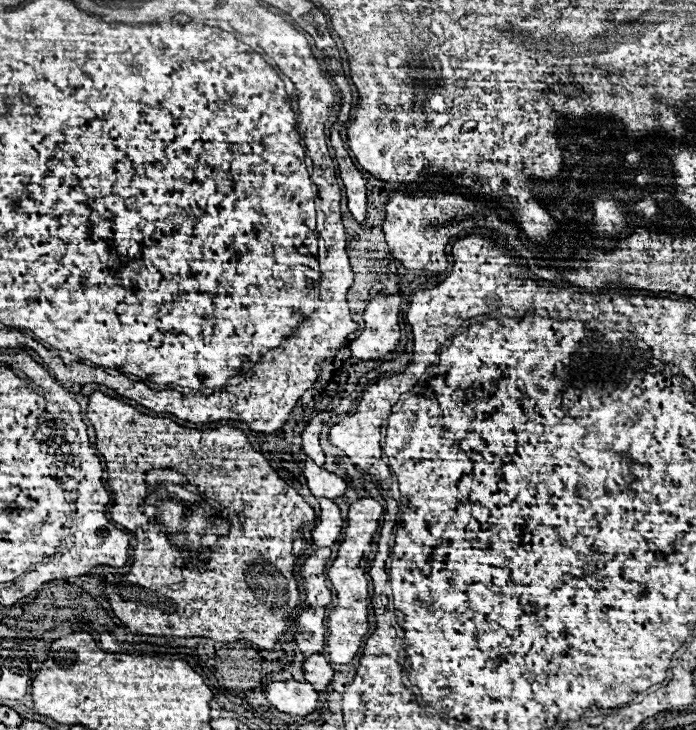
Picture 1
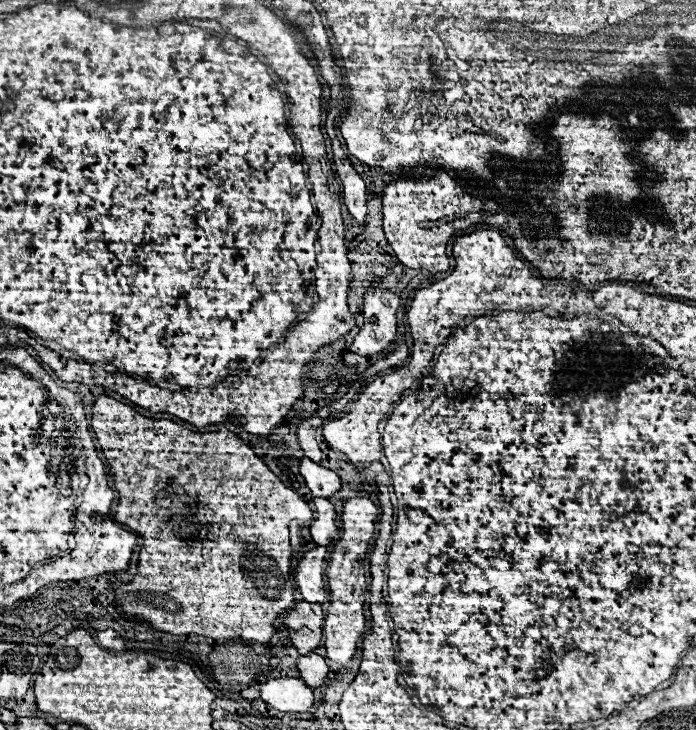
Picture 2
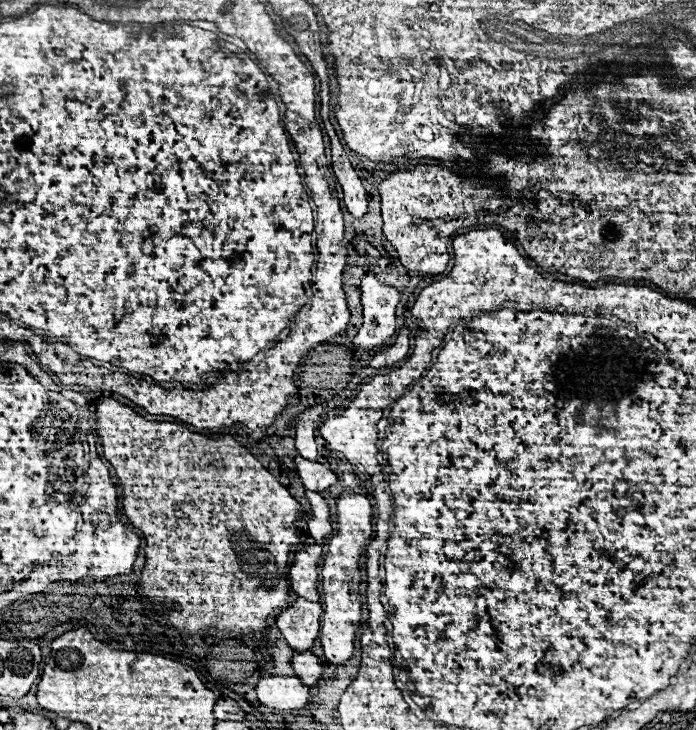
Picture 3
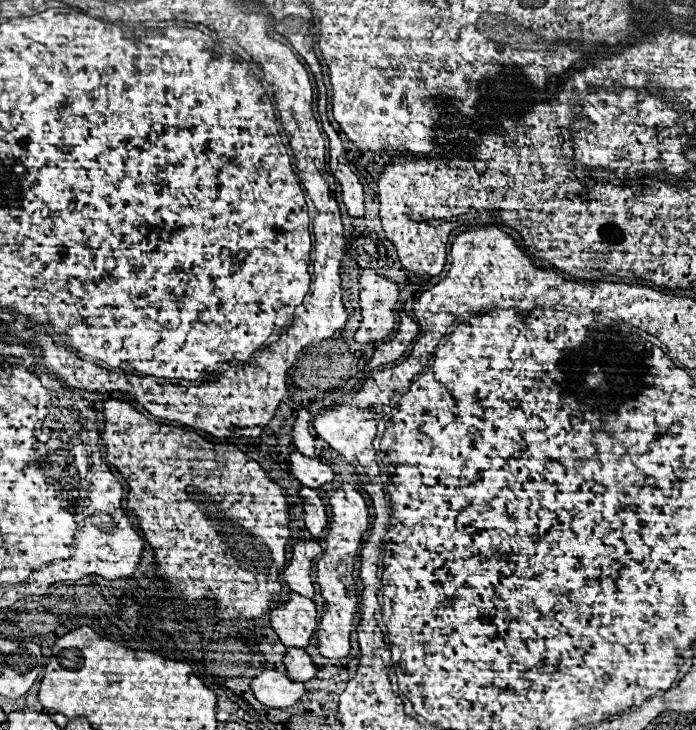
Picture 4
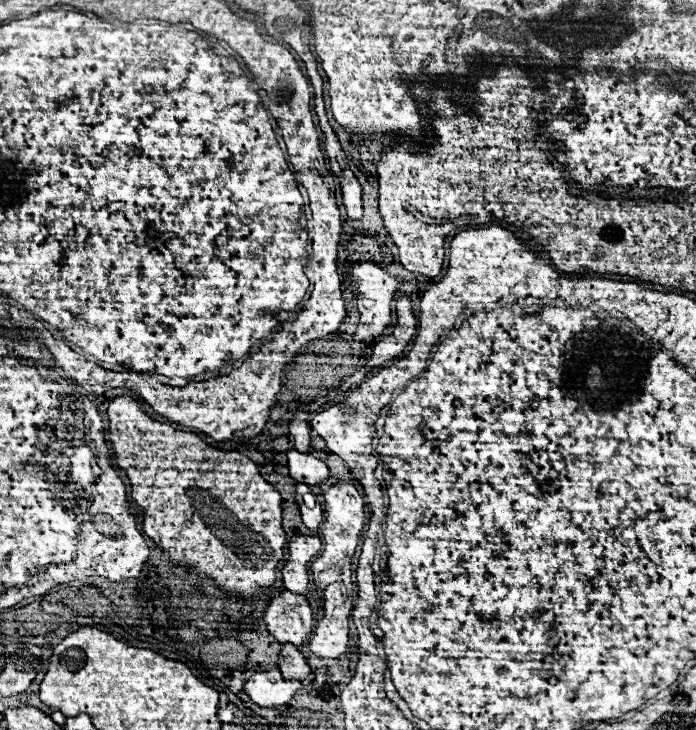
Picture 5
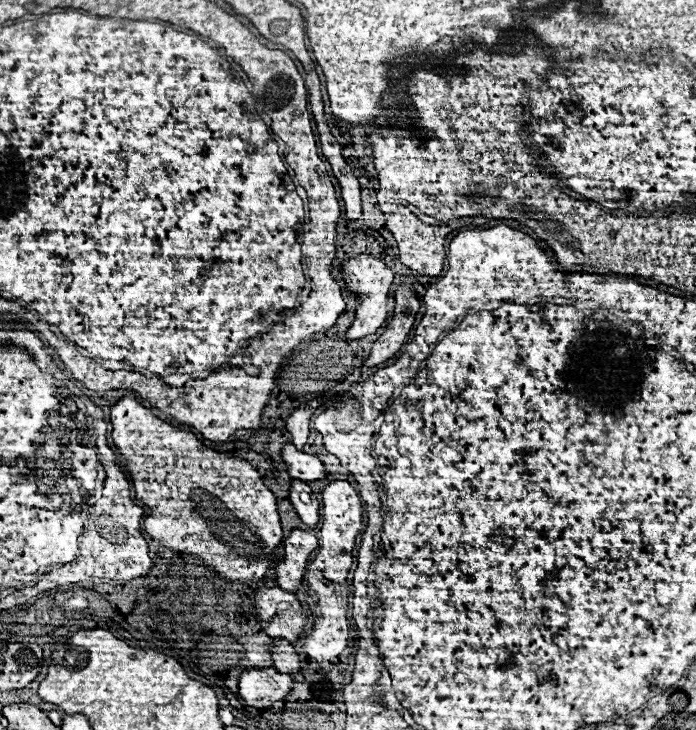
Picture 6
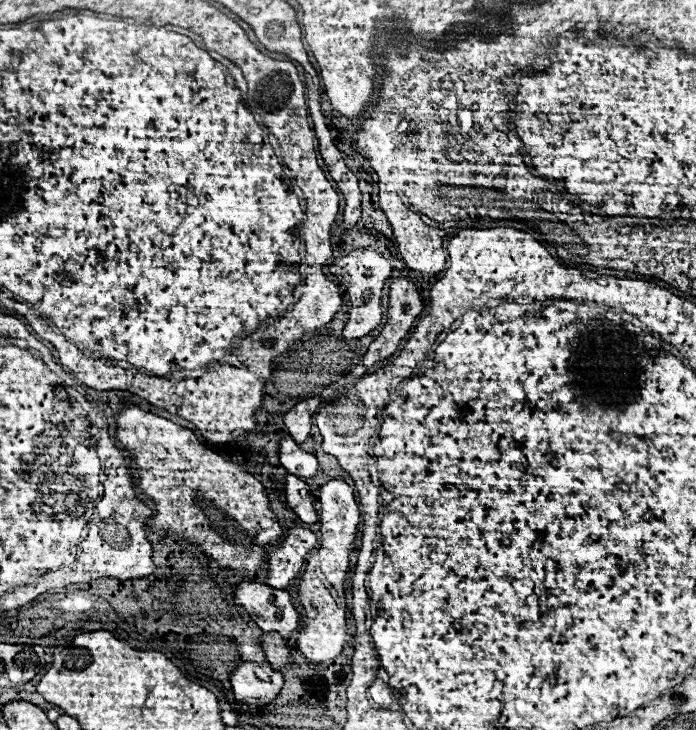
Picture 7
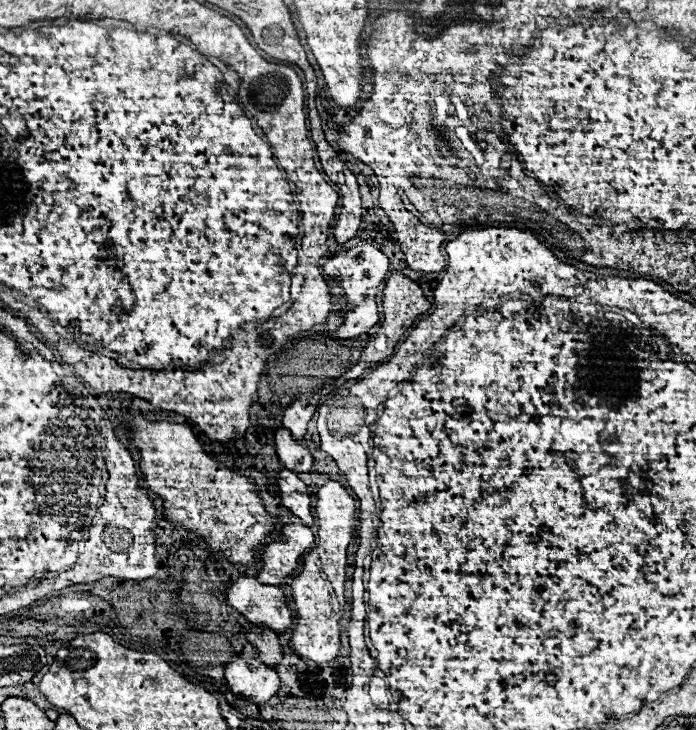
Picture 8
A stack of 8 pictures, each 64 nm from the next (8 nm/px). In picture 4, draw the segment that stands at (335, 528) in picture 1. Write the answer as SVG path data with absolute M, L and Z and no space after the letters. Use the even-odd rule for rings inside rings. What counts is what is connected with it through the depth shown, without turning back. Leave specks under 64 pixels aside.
M302 486L300 492L298 492L298 496L300 498L302 496L310 498L310 504L304 504L304 522L306 522L306 528L310 530L310 534L314 538L320 538L324 534L324 530L326 530L326 508L320 502L318 492Z

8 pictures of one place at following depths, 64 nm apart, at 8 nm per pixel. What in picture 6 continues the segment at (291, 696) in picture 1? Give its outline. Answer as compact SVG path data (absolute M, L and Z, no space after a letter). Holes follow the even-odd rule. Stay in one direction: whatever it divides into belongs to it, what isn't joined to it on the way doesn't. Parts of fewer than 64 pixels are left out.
M246 668L238 678L238 698L254 708L270 708L292 690L292 678L274 668Z

